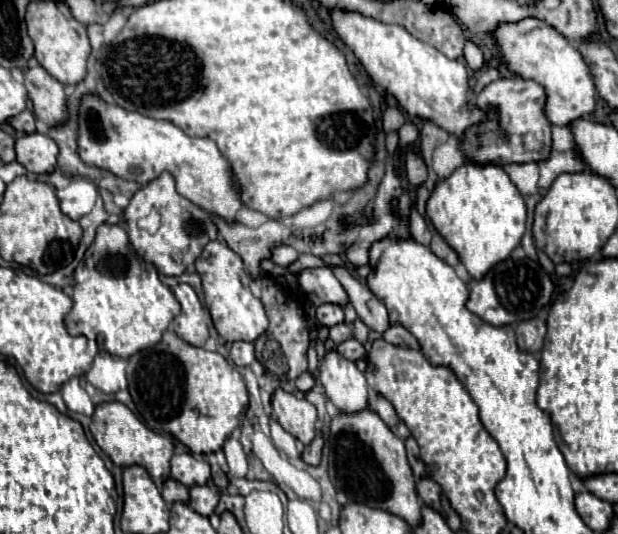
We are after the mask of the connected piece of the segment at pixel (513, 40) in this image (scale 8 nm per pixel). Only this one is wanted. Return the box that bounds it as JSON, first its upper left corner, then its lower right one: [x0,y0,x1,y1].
[497,20,597,126]

